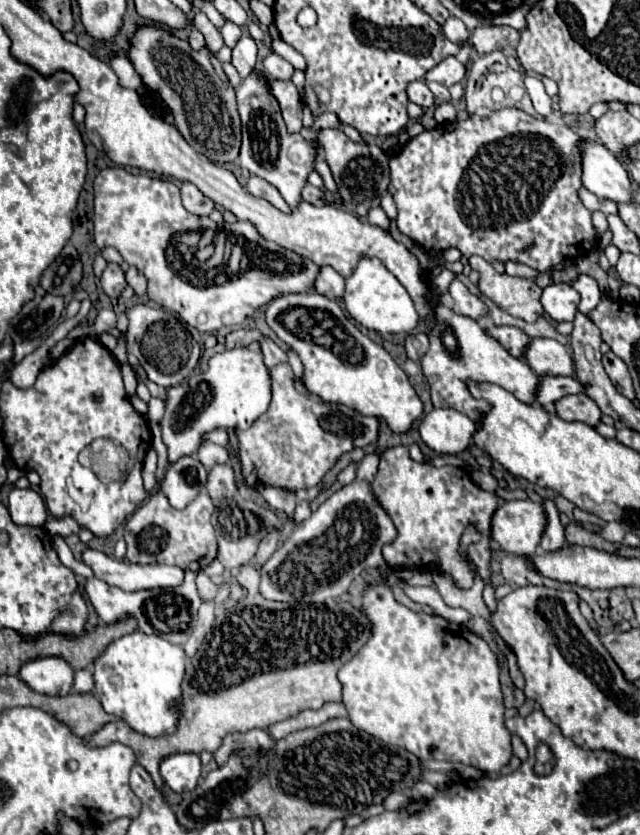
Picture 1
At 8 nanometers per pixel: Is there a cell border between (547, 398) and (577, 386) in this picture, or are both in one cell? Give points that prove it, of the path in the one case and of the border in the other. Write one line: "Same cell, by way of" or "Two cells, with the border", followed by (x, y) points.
Same cell, by way of (557, 382), (572, 384)

